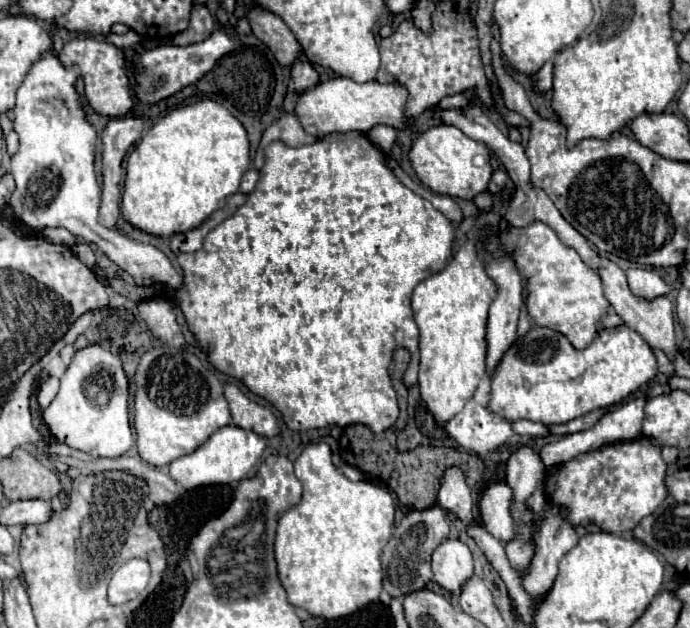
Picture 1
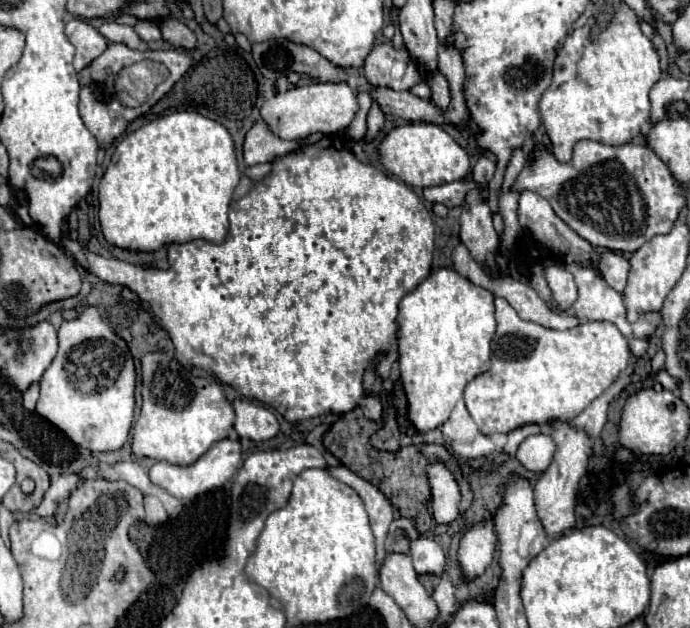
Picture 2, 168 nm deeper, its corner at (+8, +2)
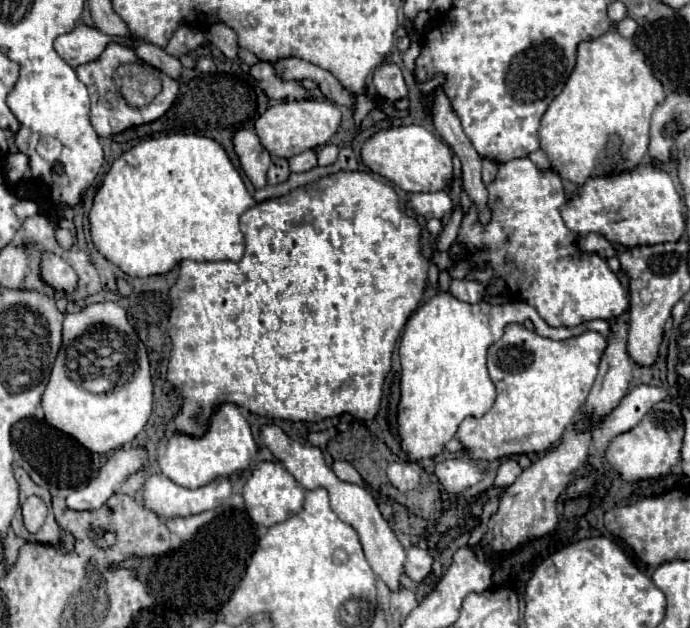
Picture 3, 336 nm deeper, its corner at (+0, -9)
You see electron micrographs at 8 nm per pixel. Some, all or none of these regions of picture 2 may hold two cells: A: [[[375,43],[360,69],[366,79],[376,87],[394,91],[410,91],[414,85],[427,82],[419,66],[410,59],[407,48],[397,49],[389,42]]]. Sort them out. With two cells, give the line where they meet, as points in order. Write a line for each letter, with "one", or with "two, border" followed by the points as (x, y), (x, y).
A: one

